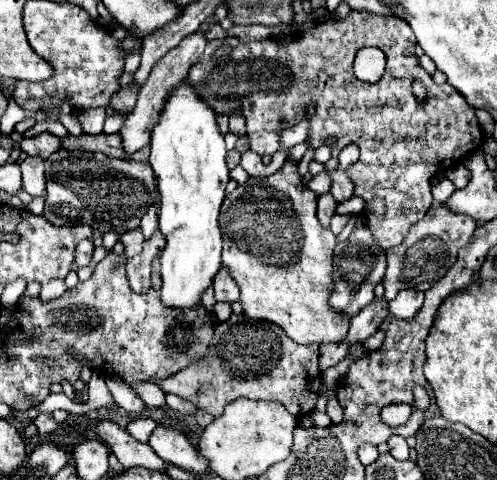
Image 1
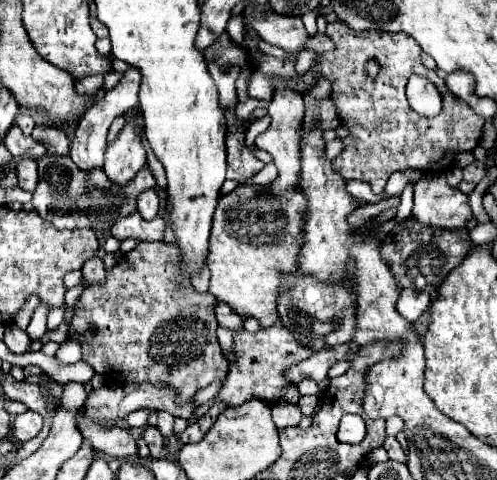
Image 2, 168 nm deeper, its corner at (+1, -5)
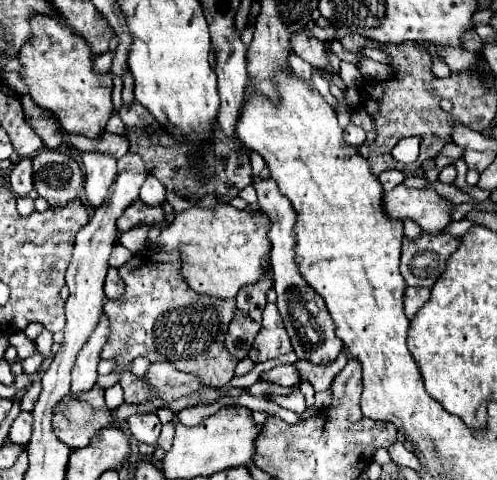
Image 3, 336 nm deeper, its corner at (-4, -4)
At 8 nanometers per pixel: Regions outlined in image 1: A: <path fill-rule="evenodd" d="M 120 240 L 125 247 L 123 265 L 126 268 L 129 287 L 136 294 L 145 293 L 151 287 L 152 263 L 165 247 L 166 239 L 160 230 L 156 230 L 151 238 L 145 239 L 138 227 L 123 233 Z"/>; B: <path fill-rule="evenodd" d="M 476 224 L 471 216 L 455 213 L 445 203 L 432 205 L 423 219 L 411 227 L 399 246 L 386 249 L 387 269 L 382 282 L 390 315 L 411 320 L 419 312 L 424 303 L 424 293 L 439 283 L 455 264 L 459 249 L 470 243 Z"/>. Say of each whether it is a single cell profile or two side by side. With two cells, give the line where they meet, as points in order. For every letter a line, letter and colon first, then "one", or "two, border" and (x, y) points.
A: one
B: two, border (424, 292), (418, 288), (405, 287), (389, 301)

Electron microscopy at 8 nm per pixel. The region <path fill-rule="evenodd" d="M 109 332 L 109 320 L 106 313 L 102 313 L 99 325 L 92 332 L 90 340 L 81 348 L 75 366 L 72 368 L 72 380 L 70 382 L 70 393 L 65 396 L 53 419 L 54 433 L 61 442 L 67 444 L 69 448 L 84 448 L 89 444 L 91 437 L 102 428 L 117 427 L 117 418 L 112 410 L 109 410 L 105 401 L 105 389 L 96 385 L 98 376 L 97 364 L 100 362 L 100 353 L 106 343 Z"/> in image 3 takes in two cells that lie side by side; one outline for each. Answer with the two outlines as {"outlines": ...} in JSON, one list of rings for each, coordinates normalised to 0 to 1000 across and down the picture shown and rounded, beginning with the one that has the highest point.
{"outlines":[[[[205,652],[199,677],[185,692],[181,708],[163,725],[151,763],[145,767],[141,823],[157,825],[175,819],[193,804],[197,783],[195,758],[201,754],[201,735],[213,715],[219,692],[219,667],[213,652]]],[[[193,802],[175,819],[135,823],[111,854],[109,902],[139,933],[169,933],[205,892],[235,890],[235,871],[211,835],[211,810]]]]}

